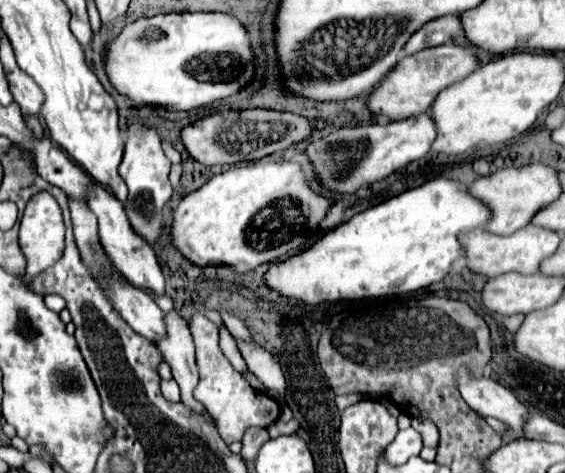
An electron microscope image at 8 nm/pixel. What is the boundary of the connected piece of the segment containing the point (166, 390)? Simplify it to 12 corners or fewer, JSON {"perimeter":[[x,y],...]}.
{"perimeter":[[162,380],[162,394],[170,402],[180,402],[176,380]]}

